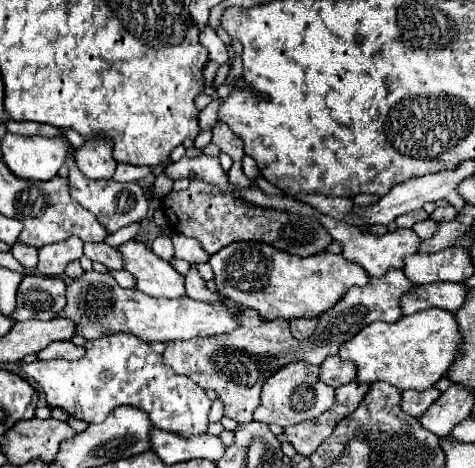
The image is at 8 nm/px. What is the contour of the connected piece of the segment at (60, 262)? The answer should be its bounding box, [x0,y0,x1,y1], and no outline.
[36,236,84,276]

